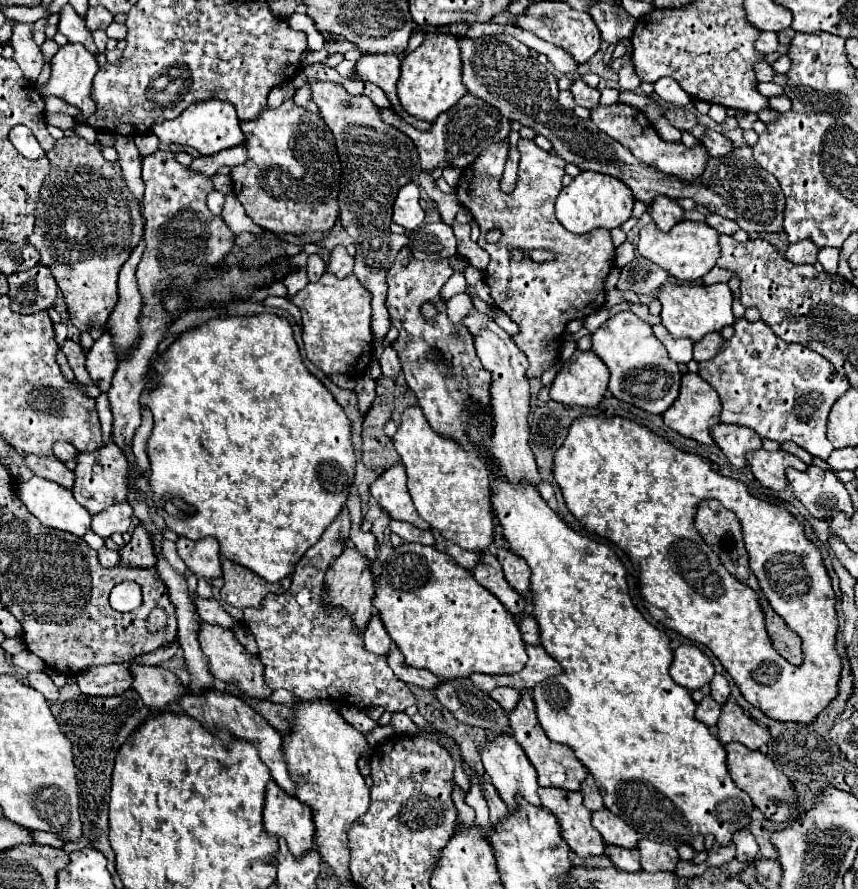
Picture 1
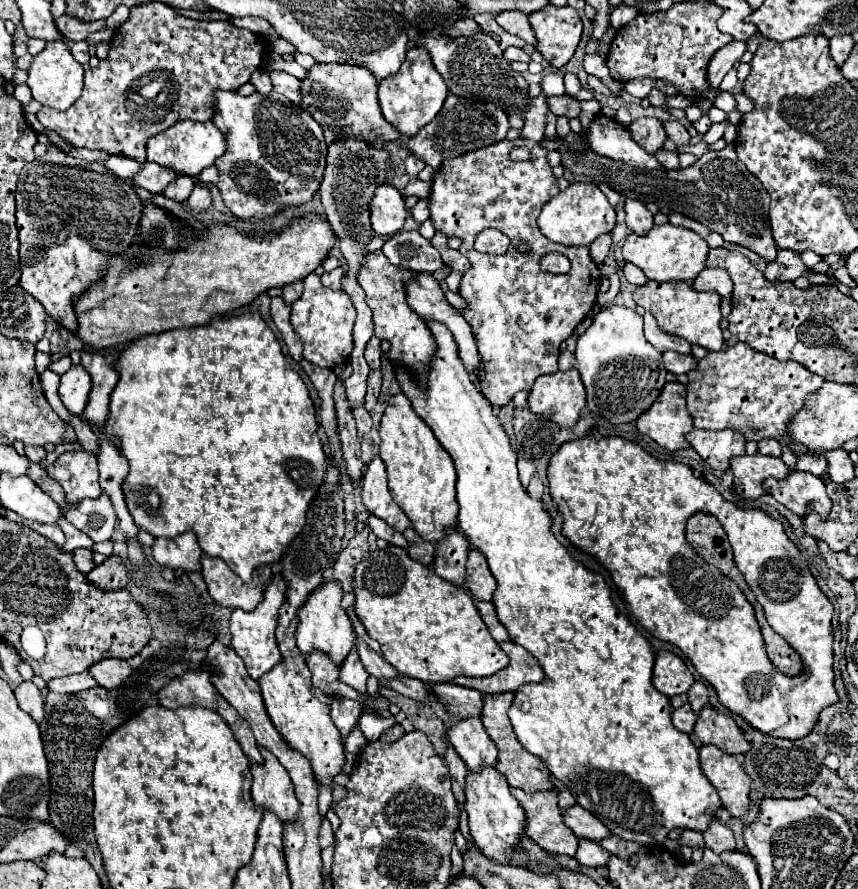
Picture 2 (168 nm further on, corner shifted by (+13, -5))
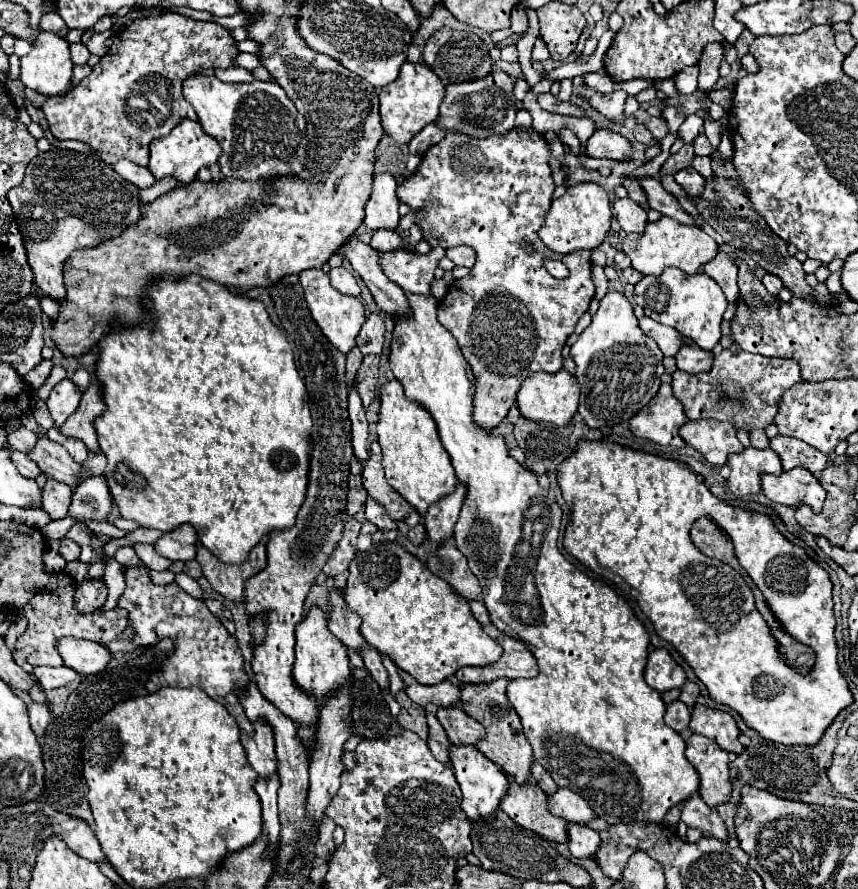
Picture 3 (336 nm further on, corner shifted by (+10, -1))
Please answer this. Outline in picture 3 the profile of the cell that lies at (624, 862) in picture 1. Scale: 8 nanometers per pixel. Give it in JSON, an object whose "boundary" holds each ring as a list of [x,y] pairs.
{"boundary":[[[567,824],[569,834],[569,850],[575,858],[593,858],[599,850],[599,834],[583,824]]]}

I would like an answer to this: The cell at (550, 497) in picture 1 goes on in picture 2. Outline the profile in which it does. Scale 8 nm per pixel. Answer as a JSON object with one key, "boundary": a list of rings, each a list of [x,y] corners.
{"boundary":[[[518,456],[518,472],[520,472],[520,482],[522,482],[522,486],[528,486],[528,480],[530,480],[530,476],[536,472],[536,468],[534,468],[528,460],[522,460],[522,456]]]}

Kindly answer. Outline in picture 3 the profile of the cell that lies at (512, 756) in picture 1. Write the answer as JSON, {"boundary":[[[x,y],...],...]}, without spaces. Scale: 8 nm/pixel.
{"boundary":[[[453,706],[453,708],[439,708],[437,712],[439,722],[443,724],[449,740],[453,744],[477,744],[479,740],[483,740],[483,726],[473,720],[471,716],[465,714],[463,708]]]}

